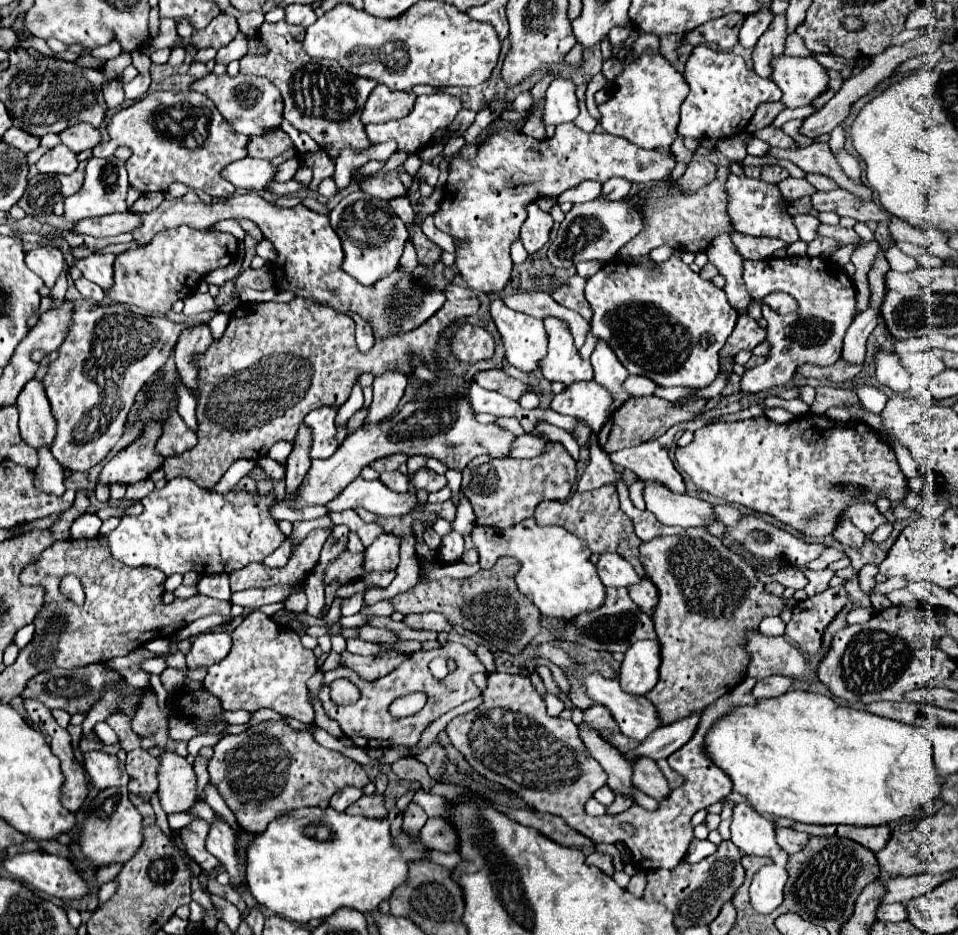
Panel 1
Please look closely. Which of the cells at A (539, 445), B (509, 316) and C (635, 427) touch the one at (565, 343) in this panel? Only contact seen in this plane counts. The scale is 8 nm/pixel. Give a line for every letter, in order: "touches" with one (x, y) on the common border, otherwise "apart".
A: apart
B: touches (547, 343)
C: apart

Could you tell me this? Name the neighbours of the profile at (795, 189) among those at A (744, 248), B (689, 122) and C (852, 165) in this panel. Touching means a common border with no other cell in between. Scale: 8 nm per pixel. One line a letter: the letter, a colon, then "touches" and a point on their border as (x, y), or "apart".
A: apart
B: apart
C: apart

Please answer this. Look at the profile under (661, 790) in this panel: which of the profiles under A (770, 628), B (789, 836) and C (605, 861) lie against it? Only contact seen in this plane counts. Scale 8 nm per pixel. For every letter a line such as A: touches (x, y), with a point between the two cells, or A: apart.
A: apart
B: apart
C: apart

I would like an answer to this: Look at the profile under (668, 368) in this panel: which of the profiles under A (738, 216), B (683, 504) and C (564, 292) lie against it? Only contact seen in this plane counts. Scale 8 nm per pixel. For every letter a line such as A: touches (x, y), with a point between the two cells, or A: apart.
A: apart
B: apart
C: touches (587, 301)

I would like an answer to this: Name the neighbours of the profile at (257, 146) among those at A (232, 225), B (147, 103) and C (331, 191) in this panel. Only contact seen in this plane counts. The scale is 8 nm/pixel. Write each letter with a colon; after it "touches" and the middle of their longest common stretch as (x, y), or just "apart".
A: apart
B: touches (245, 146)
C: apart

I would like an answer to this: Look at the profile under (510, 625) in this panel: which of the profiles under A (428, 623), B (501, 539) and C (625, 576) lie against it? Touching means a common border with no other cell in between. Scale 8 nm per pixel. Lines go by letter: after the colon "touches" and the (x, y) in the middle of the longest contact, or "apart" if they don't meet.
A: touches (432, 611)
B: touches (515, 581)
C: apart

